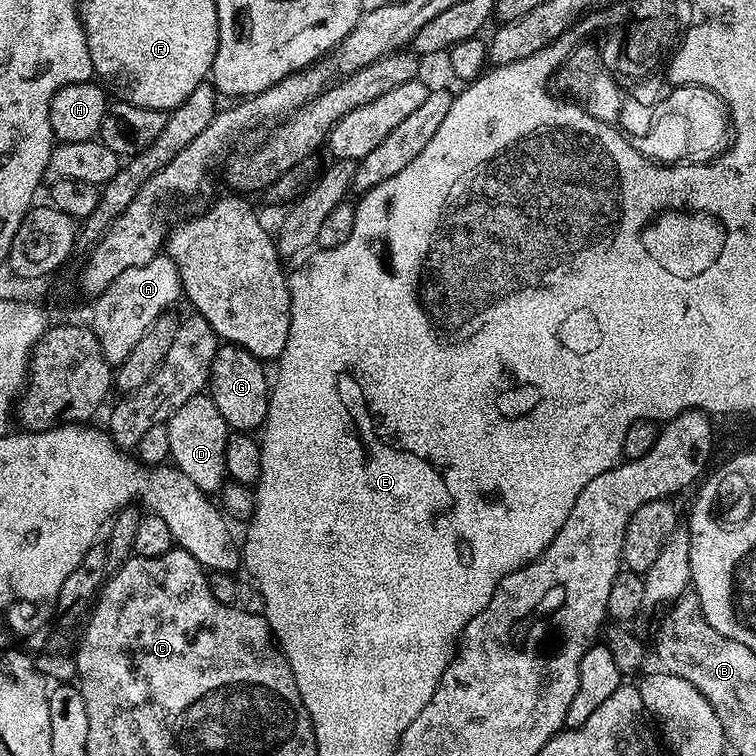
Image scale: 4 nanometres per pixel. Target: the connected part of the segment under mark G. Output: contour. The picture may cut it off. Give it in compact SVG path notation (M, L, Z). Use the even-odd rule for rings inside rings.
M221 343L214 354L212 372L208 375L207 387L218 414L226 418L229 429L236 434L252 434L263 429L268 416L270 376L264 373L265 365L254 354L233 344Z

